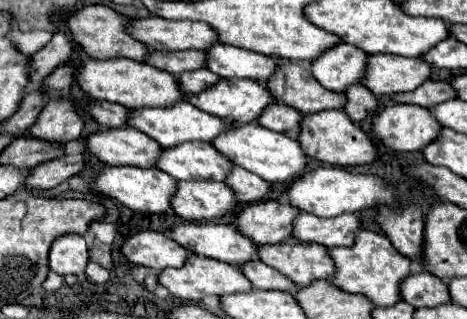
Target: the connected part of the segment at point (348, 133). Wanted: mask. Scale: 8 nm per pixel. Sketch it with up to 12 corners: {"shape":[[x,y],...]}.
{"shape":[[342,109],[304,115],[298,143],[334,167],[372,163],[376,147]]}

